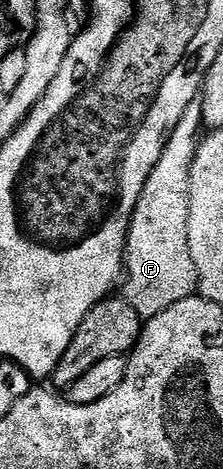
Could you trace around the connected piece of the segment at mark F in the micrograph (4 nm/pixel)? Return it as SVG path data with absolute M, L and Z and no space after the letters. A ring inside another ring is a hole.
M192 101L169 134L165 150L146 179L129 218L123 254L123 297L143 319L159 315L167 307L194 296L197 289L197 272L187 243L187 223L189 167L199 144L197 132L202 129L201 102Z

